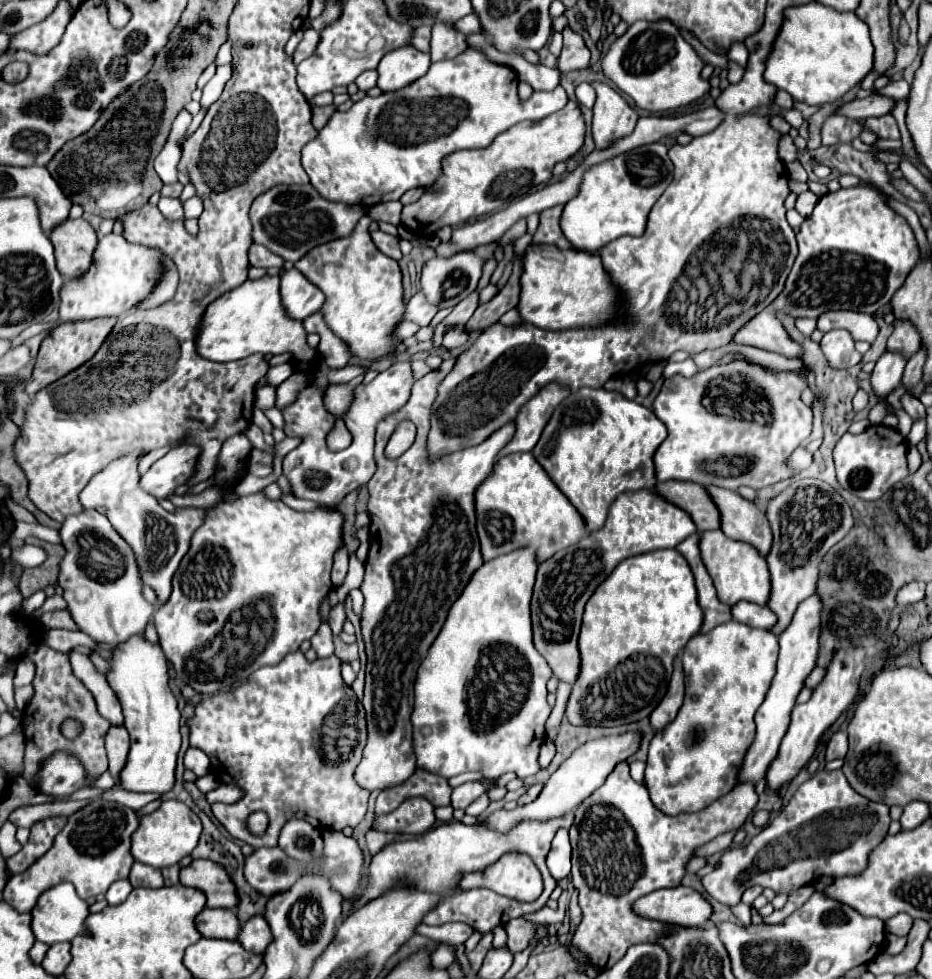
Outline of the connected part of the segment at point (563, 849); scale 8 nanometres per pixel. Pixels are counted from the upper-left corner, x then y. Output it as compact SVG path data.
M558 829L556 837L552 841L552 849L546 857L550 875L560 881L570 875L570 841L568 841L568 829Z

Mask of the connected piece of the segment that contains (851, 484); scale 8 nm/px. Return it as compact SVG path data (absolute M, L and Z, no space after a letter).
M870 425L860 435L844 433L834 447L834 465L836 465L838 483L860 499L876 501L894 483L902 481L908 475L906 451L908 451L906 439L896 429L886 425Z

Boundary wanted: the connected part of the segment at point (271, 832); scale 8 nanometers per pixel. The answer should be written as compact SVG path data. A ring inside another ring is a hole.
M296 651L296 653L288 653L288 657L284 657L284 661L280 661L280 665L268 665L268 667L262 667L258 669L252 677L248 677L248 681L244 681L240 687L236 687L233 690L222 690L218 695L212 695L208 699L202 699L196 707L194 707L194 717L188 721L188 727L190 727L190 745L192 747L200 747L208 757L210 757L210 773L216 775L218 781L222 783L232 783L236 787L240 787L244 791L244 797L238 799L236 803L212 803L212 813L214 817L226 827L226 831L240 839L240 841L246 841L248 845L254 845L254 847L276 847L276 841L278 841L278 833L282 829L282 825L288 821L288 819L304 819L308 821L310 825L314 825L316 829L336 829L336 831L342 831L344 827L356 827L362 819L364 819L364 813L366 813L366 803L368 803L368 795L364 789L360 789L360 785L356 785L354 781L354 769L356 765L360 763L360 757L362 757L362 747L364 747L364 741L366 741L366 719L364 719L364 709L358 701L358 697L354 695L354 691L342 681L340 677L340 659L338 657L328 657L328 659L316 659L316 661L308 661L304 657L304 653ZM254 811L264 811L268 815L268 829L262 833L262 835L252 835L250 829L248 829L248 817L254 813Z

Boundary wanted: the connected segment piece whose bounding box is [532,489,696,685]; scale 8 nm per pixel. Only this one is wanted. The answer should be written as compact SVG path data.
M652 489L628 491L618 495L618 499L612 503L610 515L602 529L588 533L576 545L572 545L570 549L562 549L538 567L532 597L534 645L560 681L572 685L580 675L578 633L584 605L596 591L596 587L614 571L620 561L648 551L676 547L694 531L696 525L692 517L684 509L672 505L670 501L664 501L664 497L660 497Z

